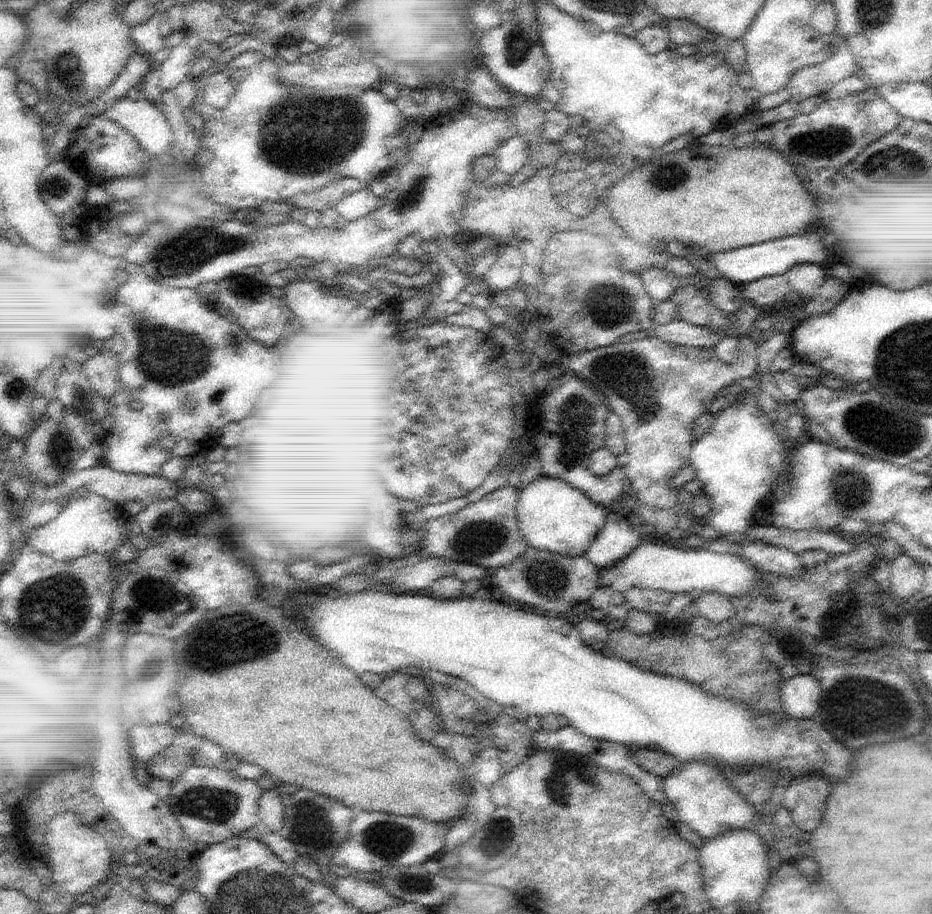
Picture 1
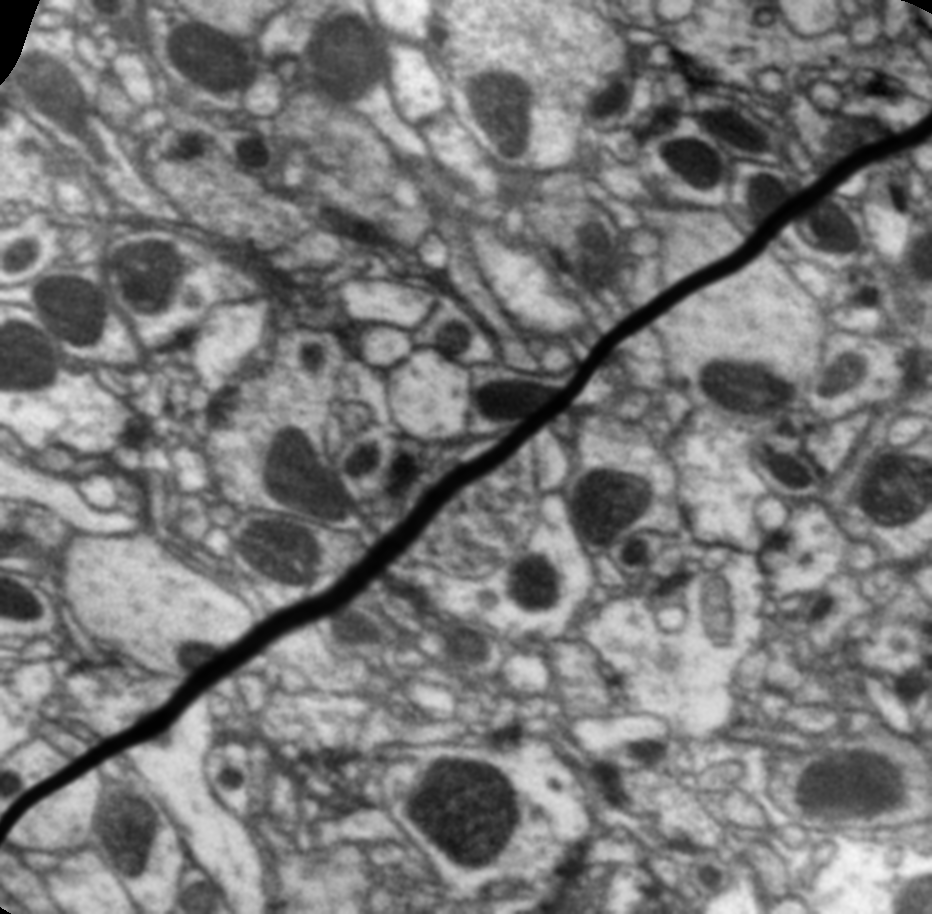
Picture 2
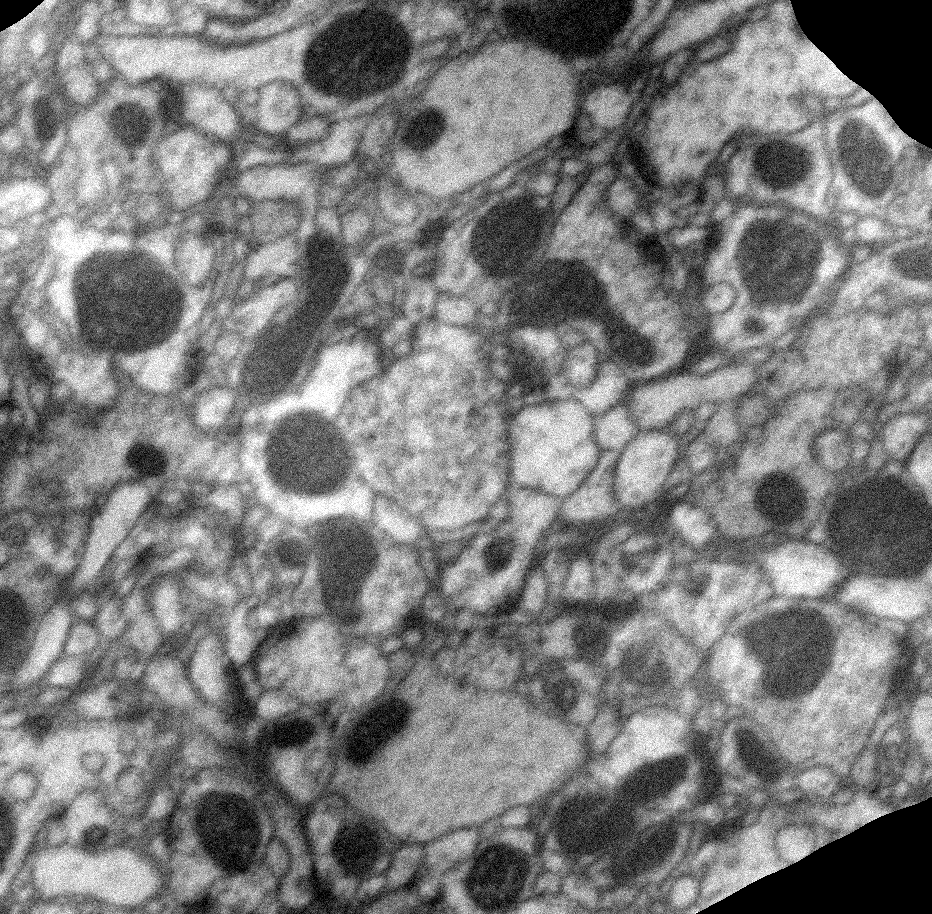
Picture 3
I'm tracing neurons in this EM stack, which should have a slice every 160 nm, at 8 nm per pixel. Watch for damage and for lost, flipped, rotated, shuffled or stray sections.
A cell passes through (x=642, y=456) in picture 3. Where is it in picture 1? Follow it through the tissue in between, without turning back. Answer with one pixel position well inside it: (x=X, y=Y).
(x=652, y=565)

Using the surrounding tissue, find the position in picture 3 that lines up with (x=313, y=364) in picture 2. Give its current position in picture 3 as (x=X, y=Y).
(x=638, y=360)

